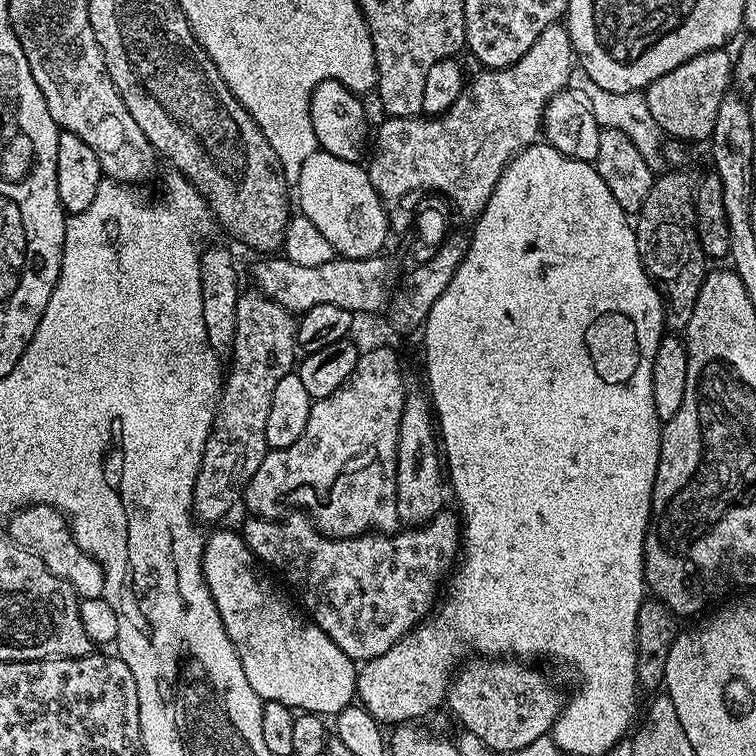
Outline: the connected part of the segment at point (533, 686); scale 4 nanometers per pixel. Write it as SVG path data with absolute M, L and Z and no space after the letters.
M472 658L453 675L452 683L448 686L446 708L460 719L460 728L476 737L482 738L490 750L497 754L514 754L522 750L522 746L530 746L538 738L549 735L560 716L562 696L554 689L548 688L544 676L535 672L535 667L521 662L516 658Z

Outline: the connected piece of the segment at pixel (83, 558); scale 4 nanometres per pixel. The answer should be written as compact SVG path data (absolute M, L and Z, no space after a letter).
M31 504L29 508L21 508L12 513L6 520L8 537L18 546L30 550L58 578L62 578L83 599L103 597L104 570L92 556L86 555L72 536L68 521L57 508L45 504Z

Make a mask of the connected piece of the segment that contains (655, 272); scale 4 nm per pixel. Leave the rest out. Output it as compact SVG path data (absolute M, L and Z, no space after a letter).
M665 170L653 179L650 194L646 194L646 202L642 202L642 210L635 217L634 227L638 254L648 277L660 291L664 302L664 326L669 333L680 334L688 327L690 314L694 314L694 302L698 302L698 290L702 290L702 282L706 275L706 257L700 246L696 233L696 189L697 177L692 177L688 170Z

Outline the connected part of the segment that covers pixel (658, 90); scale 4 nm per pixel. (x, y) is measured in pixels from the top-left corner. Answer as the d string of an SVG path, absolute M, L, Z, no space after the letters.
M715 48L698 54L643 89L650 115L665 137L685 142L707 141L711 137L714 118L718 118L718 105L732 84L733 57L726 53L724 48Z

